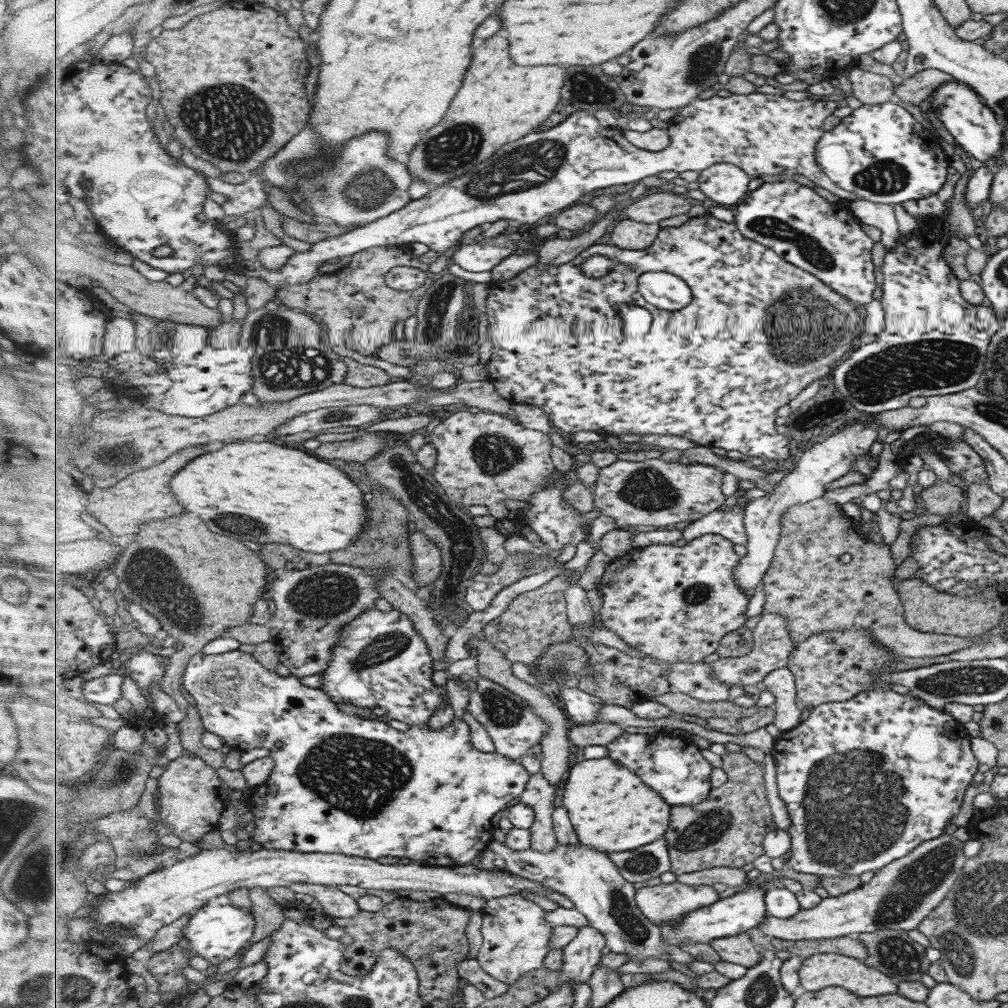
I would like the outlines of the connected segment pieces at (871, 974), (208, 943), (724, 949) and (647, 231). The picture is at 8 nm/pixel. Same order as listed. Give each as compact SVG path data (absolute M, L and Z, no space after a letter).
M830 953L812 955L804 959L800 968L800 977L802 986L807 988L809 992L821 990L825 986L841 986L841 988L853 990L853 994L861 994L861 996L879 996L879 994L893 994L895 992L895 984L891 982L891 978L883 976L881 972L877 972L875 968L860 959L847 955Z
M207 904L191 917L183 930L183 937L189 940L191 954L195 954L210 963L205 969L206 976L216 972L216 965L237 956L237 951L250 942L256 932L256 916L251 909L244 909L233 904Z
M737 934L712 941L710 946L718 953L721 960L741 964L747 969L757 966L761 962L762 954L753 944L749 934Z
M631 219L619 221L611 232L609 244L631 250L649 248L659 236L662 226Z

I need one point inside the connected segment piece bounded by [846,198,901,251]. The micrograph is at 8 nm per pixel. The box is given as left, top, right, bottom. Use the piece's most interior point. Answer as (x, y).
(881, 216)

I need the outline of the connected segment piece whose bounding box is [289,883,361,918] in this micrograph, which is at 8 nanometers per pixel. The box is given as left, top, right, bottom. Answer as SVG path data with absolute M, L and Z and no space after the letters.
M293 883L289 887L294 893L314 897L323 908L323 914L337 918L349 918L359 914L358 900L338 887L310 883Z

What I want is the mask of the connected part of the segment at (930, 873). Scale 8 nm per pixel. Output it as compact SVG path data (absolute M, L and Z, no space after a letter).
M941 835L933 840L921 842L915 850L911 850L905 857L881 866L874 872L873 878L858 889L850 890L841 896L826 897L819 901L812 909L801 909L795 916L788 919L767 915L767 922L762 926L762 932L769 938L779 938L788 941L812 941L817 939L832 939L845 935L856 936L874 930L913 930L921 919L929 914L933 907L953 888L959 872L962 870L966 857L963 854L965 842L960 842L953 836Z

